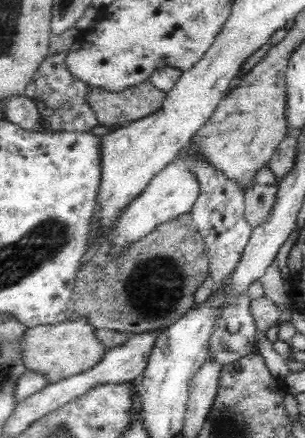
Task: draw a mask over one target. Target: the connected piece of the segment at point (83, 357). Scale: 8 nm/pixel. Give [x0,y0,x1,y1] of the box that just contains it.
[23,317,107,383]

